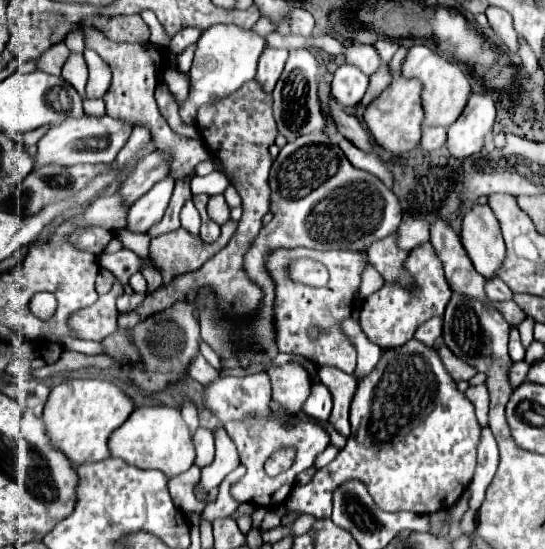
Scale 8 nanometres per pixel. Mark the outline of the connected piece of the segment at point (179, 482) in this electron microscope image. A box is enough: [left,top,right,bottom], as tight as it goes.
[168,466,212,514]

